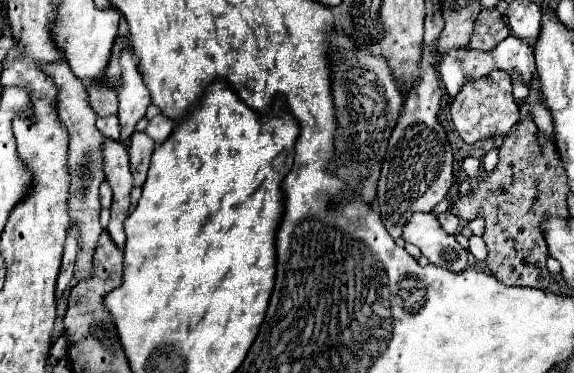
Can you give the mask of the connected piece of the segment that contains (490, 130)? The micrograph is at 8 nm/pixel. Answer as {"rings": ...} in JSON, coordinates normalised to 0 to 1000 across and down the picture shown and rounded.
{"rings":[[[857,188],[847,209],[836,209],[833,220],[819,220],[819,209],[812,209],[812,231],[805,231],[798,257],[787,268],[784,306],[794,354],[812,386],[889,354],[906,327],[906,284],[892,257],[889,204],[878,188]]]}

